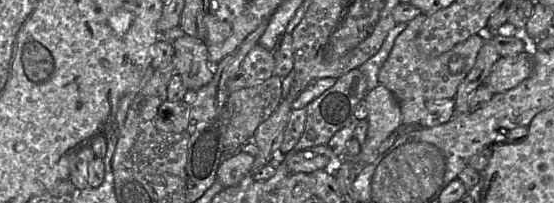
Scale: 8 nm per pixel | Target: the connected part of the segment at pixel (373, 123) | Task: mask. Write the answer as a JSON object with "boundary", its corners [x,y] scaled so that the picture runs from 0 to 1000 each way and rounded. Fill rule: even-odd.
{"boundary":[[[682,419],[659,473],[664,522],[666,631],[652,749],[637,768],[641,798],[666,813],[684,768],[684,719],[727,611],[722,517],[706,448]]]}

